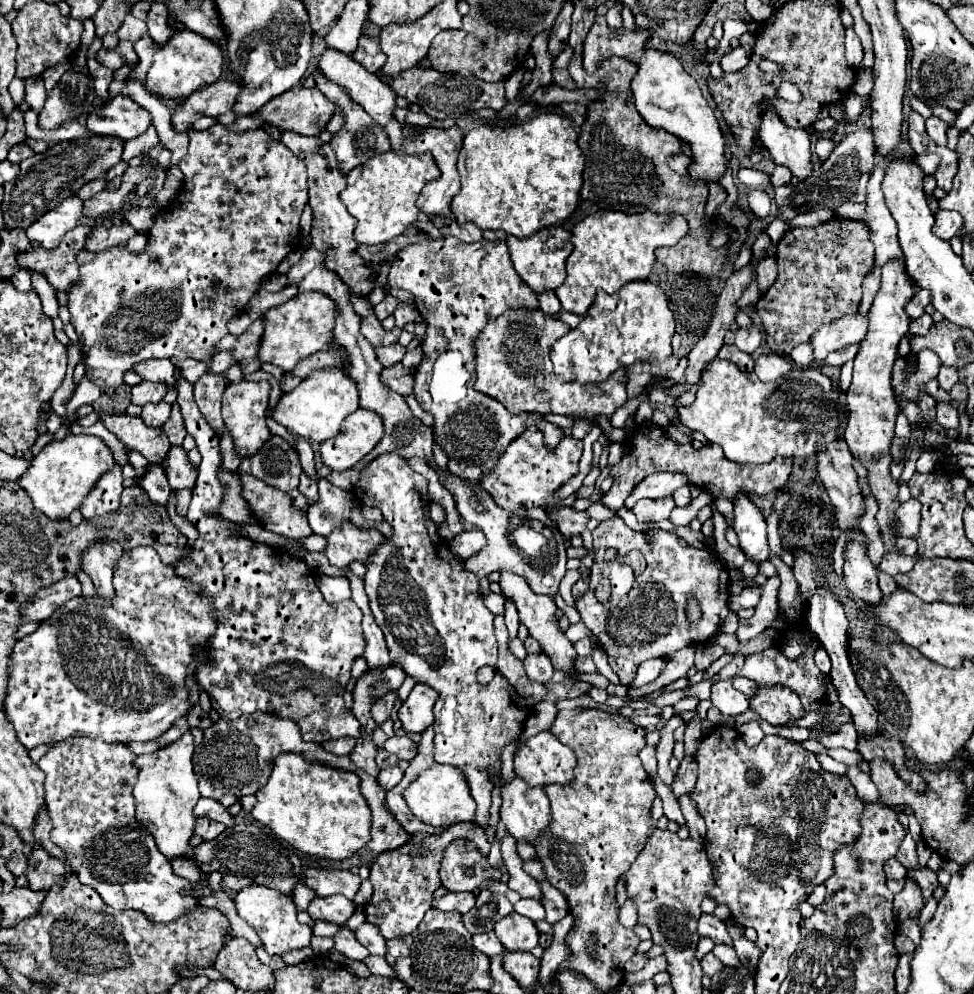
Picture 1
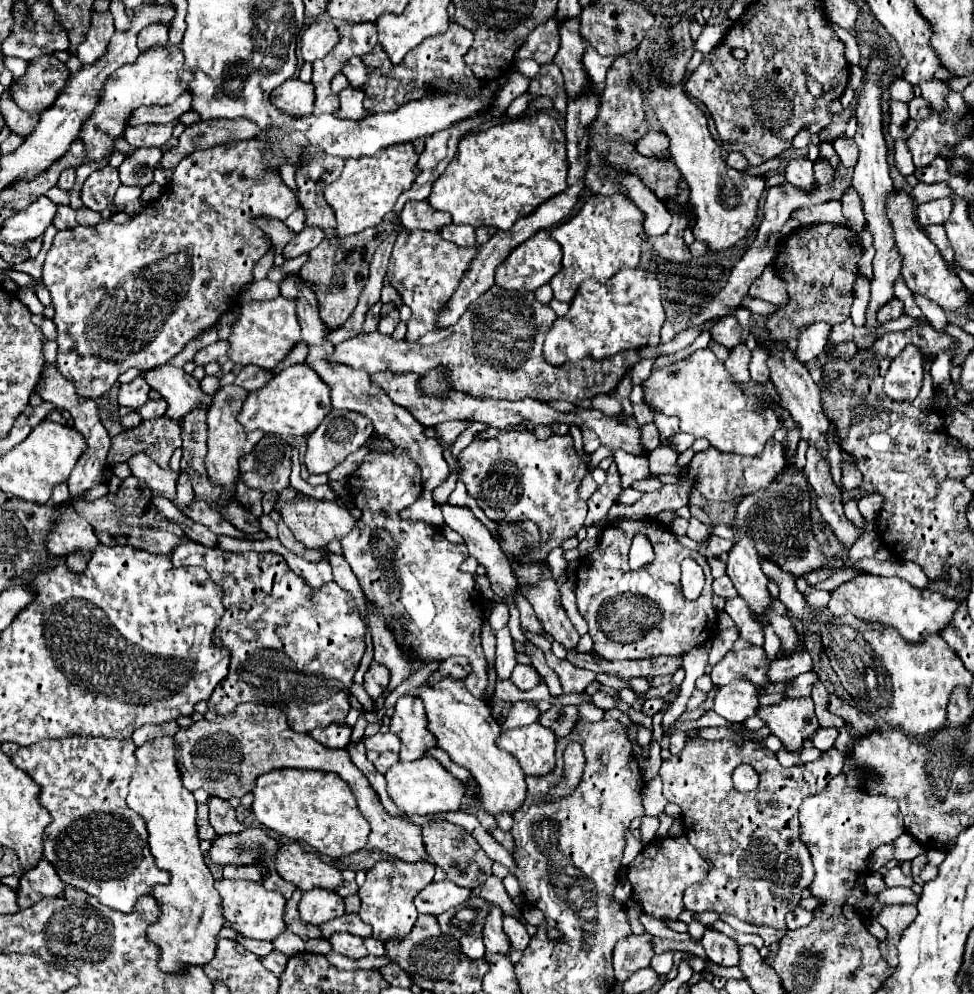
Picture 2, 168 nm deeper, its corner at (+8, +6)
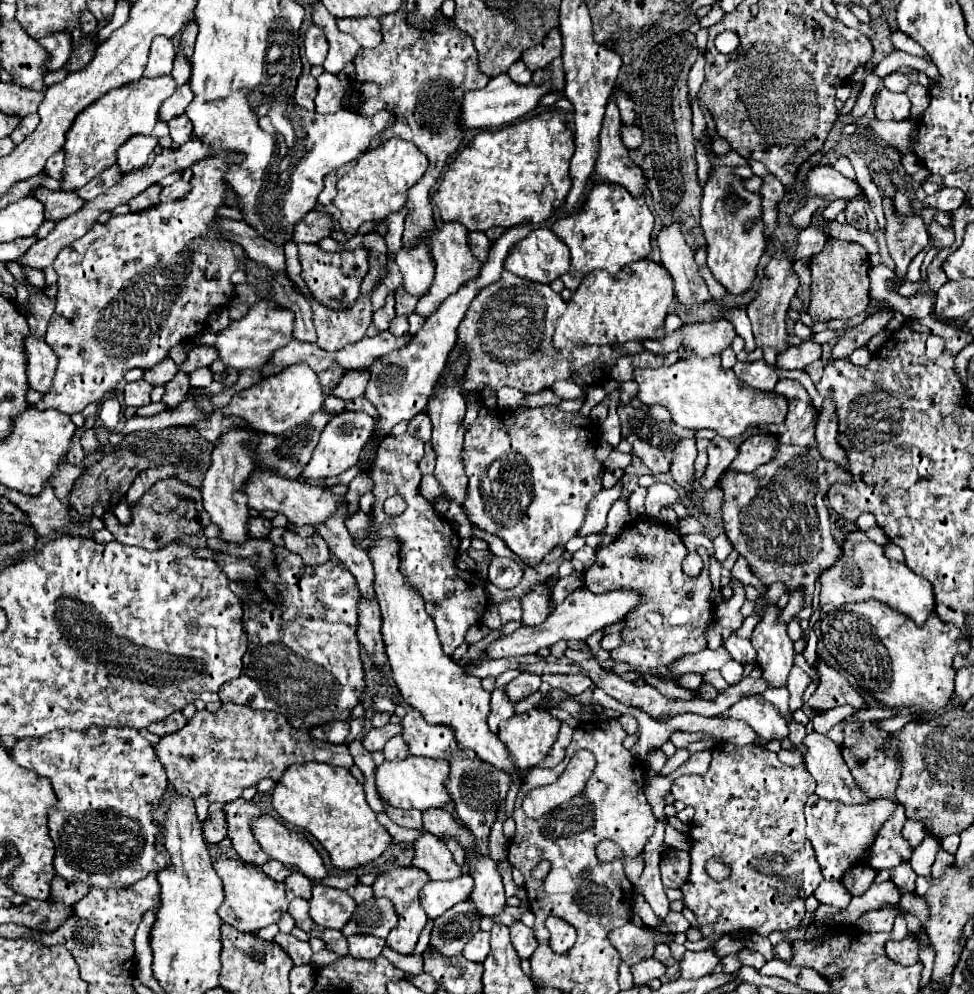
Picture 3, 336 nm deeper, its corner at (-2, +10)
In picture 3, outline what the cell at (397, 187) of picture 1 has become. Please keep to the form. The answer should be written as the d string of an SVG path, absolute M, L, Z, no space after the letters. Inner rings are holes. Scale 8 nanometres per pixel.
M396 136L380 144L376 150L364 152L358 158L356 166L348 174L344 174L336 184L338 194L332 200L332 204L342 214L340 228L352 234L364 222L382 220L390 212L400 210L400 206L404 206L404 194L408 194L408 190L422 178L426 168L428 168L428 158L424 158L424 154L420 154L420 150L412 146L412 142L400 140Z

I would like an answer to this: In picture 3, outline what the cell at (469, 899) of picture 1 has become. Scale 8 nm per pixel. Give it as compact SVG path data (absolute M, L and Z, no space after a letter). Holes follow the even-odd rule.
M468 874L446 880L446 882L428 882L420 890L420 906L428 914L428 918L438 918L454 904L464 902L472 892L472 878Z

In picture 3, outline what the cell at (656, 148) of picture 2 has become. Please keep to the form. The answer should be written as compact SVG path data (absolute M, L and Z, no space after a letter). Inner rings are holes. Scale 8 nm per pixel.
M624 126L622 128L622 142L626 148L634 150L636 146L640 146L640 138L642 138L642 132L638 126Z

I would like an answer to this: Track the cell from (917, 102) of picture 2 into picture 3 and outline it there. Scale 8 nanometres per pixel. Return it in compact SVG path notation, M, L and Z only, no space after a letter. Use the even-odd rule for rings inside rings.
M910 84L910 86L906 88L906 96L908 96L910 102L912 102L910 116L916 118L916 120L920 120L920 114L924 114L924 110L928 108L928 102L930 102L928 90L926 90L924 86L920 86L920 84Z

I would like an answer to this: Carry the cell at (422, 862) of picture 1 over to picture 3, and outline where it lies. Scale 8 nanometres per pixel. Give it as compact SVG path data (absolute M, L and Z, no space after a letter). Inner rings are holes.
M396 868L396 870L392 870L392 872L386 872L386 874L380 874L378 878L376 878L376 882L374 882L374 896L384 896L384 898L390 898L392 900L392 904L394 904L394 908L396 908L396 914L398 914L398 918L400 918L400 922L398 922L398 926L388 934L388 938L386 938L386 946L388 948L392 948L392 950L396 950L396 952L400 952L400 954L412 954L412 950L414 950L414 946L416 946L416 942L418 942L418 936L420 936L420 932L422 932L422 928L424 928L424 924L426 924L426 914L424 914L424 910L420 908L420 902L418 902L418 892L420 892L420 888L428 882L428 876L426 874L422 874L424 870L418 870L418 868Z

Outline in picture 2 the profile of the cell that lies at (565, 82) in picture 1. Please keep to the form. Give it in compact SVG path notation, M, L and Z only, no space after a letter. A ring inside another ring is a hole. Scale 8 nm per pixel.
M532 59L516 60L516 67L519 72L532 79L540 71L540 64Z

